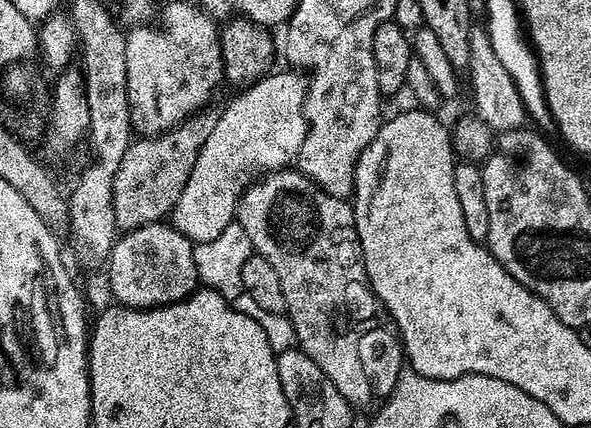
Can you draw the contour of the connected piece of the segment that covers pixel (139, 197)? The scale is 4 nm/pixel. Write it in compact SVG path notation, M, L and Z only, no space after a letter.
M216 102L205 103L168 132L159 133L155 137L140 137L131 142L128 151L120 159L113 180L113 217L115 228L119 232L162 221L173 212L195 165L200 147L212 135L213 128L217 126L225 109L223 102Z

